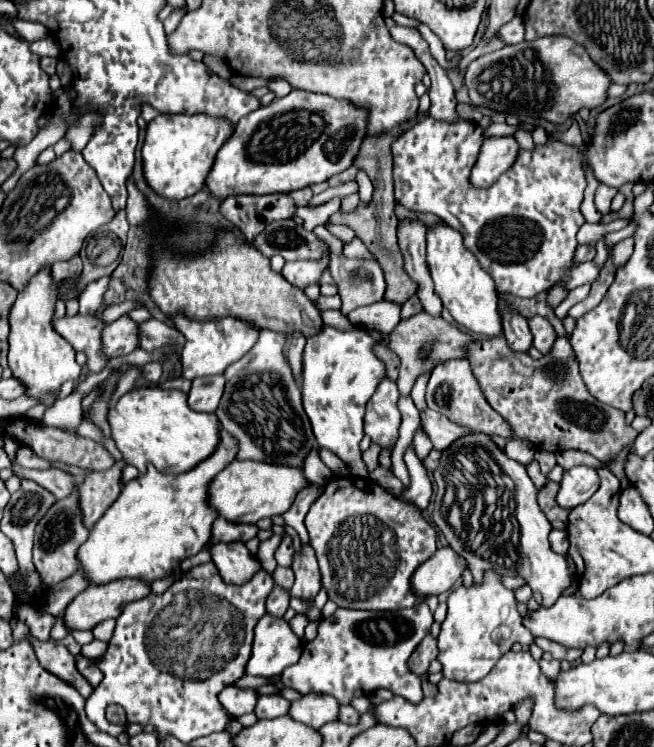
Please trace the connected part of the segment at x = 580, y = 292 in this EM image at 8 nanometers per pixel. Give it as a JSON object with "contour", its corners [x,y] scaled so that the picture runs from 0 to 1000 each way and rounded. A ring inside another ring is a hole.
{"contour":[[[887,382],[887,384],[881,384],[881,387],[875,387],[872,392],[869,392],[869,400],[853,411],[853,414],[859,414],[862,419],[875,411],[875,408],[881,408],[881,406],[887,406],[887,403],[893,403],[896,398],[899,398],[899,392],[902,392],[902,382]]]}

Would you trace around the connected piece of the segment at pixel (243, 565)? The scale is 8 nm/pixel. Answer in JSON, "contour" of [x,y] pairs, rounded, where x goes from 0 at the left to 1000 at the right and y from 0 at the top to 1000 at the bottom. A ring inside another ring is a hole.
{"contour":[[[330,727],[321,732],[324,751],[339,775],[355,783],[373,783],[398,759],[394,748],[376,735],[373,727]]]}

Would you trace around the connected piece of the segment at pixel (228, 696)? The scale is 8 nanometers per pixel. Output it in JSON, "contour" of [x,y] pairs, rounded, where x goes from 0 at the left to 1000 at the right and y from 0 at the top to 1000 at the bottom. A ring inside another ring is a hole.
{"contour":[[[346,920],[336,930],[336,941],[343,944],[343,949],[358,957],[358,960],[367,960],[367,957],[376,957],[376,954],[388,954],[391,949],[391,936],[398,933],[391,928],[391,922],[367,922],[367,920]]]}

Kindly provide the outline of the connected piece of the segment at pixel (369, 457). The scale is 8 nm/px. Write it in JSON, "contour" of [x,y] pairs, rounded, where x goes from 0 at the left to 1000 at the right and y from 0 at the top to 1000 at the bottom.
{"contour":[[[575,593],[566,596],[566,601],[554,609],[557,612],[557,620],[563,625],[563,631],[569,631],[575,622],[578,622],[578,609],[581,609],[581,598],[575,598]]]}

